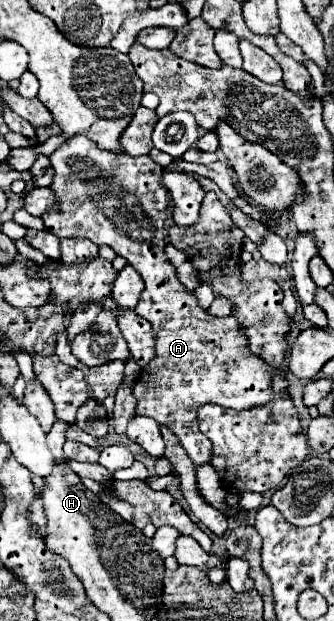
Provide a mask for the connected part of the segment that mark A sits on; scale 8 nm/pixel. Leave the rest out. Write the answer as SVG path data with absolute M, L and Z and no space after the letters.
M83 135L67 139L59 151L51 157L51 167L55 171L51 189L55 193L55 207L45 211L43 223L45 229L59 239L63 237L85 237L95 245L109 245L117 255L125 257L125 261L141 273L145 281L145 289L139 297L135 313L147 319L153 325L157 335L157 357L141 371L135 397L137 397L137 415L153 417L157 423L169 425L173 433L177 433L181 445L187 449L191 461L195 465L209 463L211 457L211 441L200 433L197 422L197 409L205 403L215 403L231 409L249 409L257 405L265 405L273 399L271 365L263 363L259 357L251 355L247 349L247 341L243 333L237 329L237 321L233 317L211 317L197 305L193 293L189 293L177 279L175 267L169 263L165 255L165 219L167 219L167 191L161 185L163 167L159 167L149 155L133 157L125 153L109 153L97 149L93 141Z

